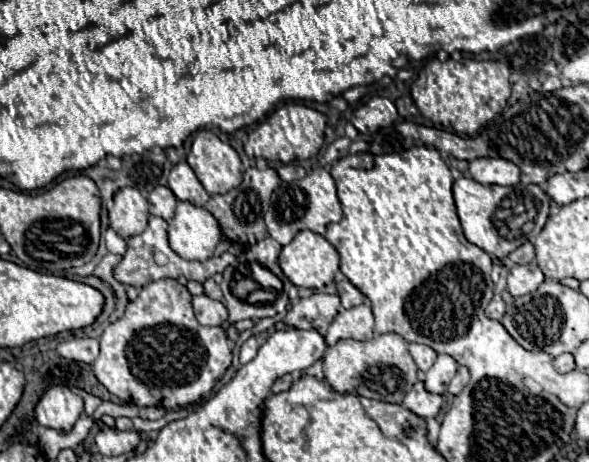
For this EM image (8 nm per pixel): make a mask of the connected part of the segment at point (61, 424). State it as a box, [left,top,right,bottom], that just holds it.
[36,385,82,433]

